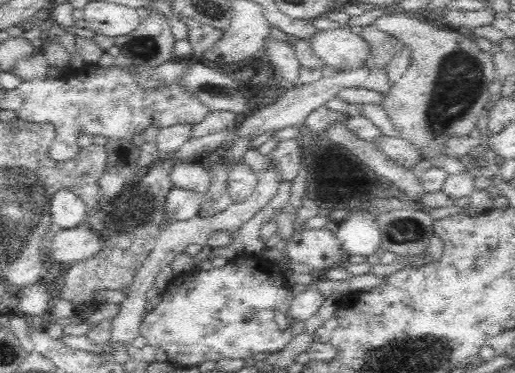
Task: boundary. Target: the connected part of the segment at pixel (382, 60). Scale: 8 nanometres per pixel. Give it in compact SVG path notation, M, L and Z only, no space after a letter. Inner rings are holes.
M376 24L358 25L351 31L358 35L370 48L370 57L362 65L362 70L382 70L405 48L405 44L398 37L382 32Z

